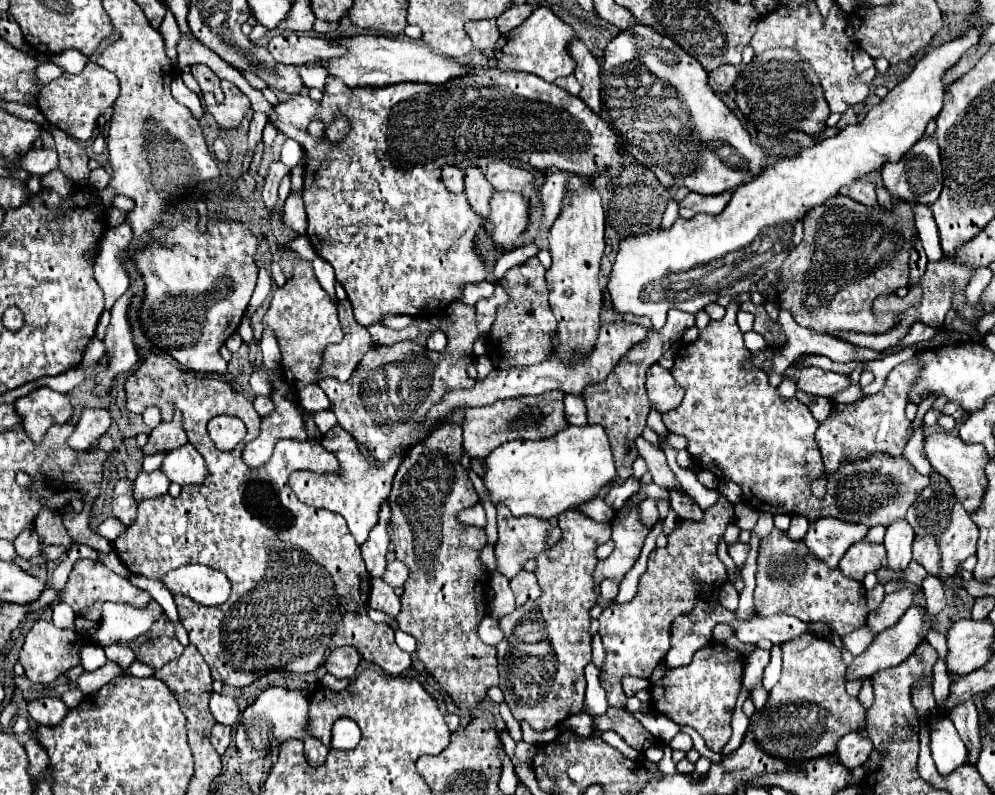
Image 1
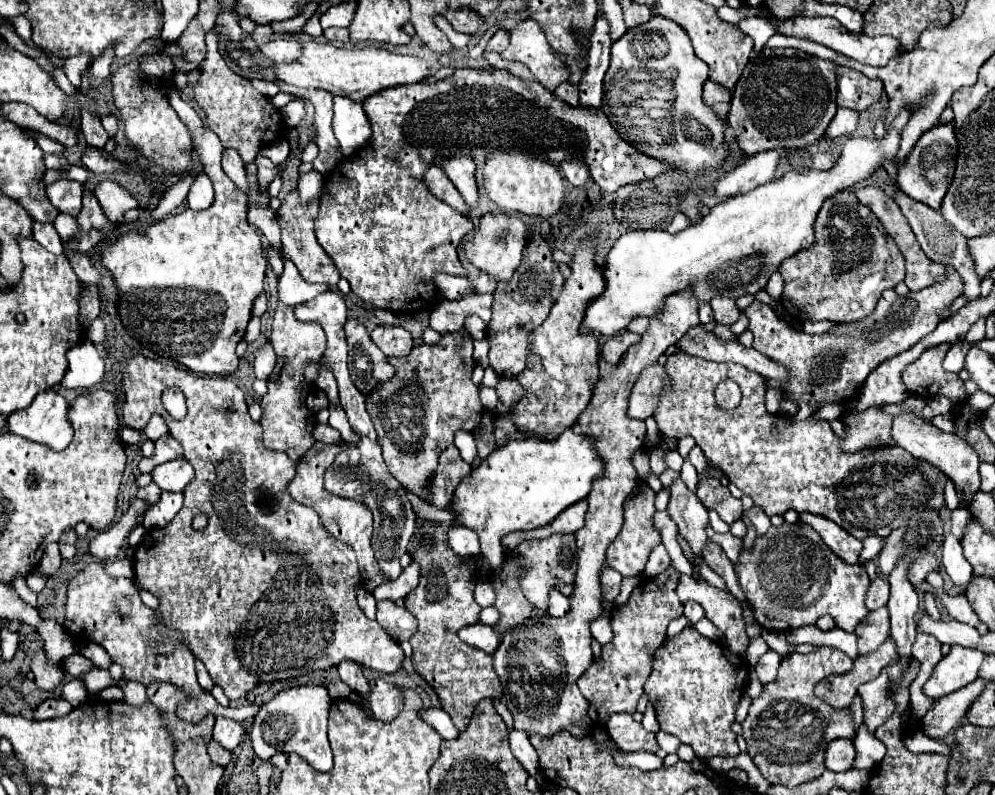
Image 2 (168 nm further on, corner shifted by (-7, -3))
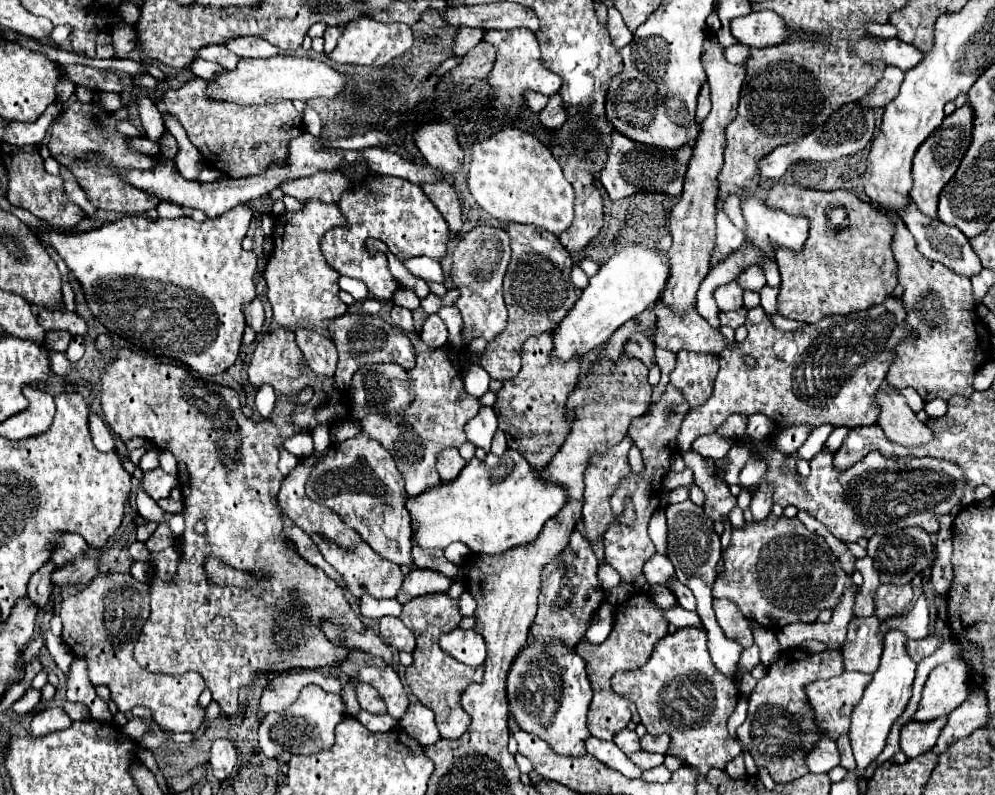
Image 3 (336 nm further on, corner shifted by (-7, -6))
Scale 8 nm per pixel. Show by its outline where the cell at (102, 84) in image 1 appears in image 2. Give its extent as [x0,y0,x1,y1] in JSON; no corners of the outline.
[91,48,115,84]

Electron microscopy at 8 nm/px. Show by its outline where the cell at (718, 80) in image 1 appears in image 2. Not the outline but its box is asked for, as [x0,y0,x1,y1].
[703,80,731,106]

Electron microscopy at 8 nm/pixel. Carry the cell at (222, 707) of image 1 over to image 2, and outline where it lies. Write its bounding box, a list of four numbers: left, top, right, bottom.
[213,718,243,752]

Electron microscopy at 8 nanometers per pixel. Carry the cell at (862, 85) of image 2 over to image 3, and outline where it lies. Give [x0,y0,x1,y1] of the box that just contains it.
[857,67,903,107]

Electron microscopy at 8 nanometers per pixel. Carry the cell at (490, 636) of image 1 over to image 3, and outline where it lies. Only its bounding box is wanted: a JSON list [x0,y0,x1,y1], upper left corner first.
[439,629,485,667]

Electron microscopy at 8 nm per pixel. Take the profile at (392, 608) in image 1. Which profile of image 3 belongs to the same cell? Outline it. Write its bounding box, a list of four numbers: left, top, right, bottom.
[379,615,415,651]

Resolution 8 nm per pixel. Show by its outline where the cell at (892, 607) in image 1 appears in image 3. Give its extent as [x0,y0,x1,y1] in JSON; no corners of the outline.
[843,617,883,673]

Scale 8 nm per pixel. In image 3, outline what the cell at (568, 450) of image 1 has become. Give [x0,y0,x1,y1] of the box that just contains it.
[407,449,567,555]

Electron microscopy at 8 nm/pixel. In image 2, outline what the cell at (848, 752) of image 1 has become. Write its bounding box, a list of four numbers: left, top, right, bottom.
[825,738,855,772]

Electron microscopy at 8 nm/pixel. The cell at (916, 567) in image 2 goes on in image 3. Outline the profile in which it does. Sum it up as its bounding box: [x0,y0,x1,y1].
[875,583,913,619]

